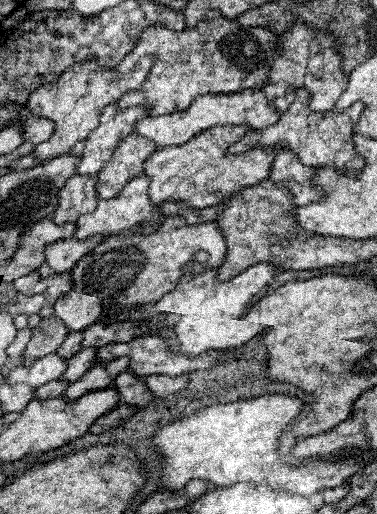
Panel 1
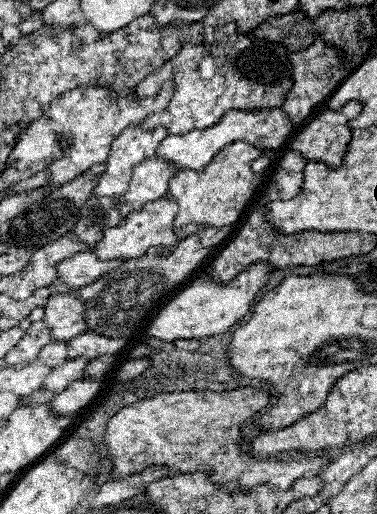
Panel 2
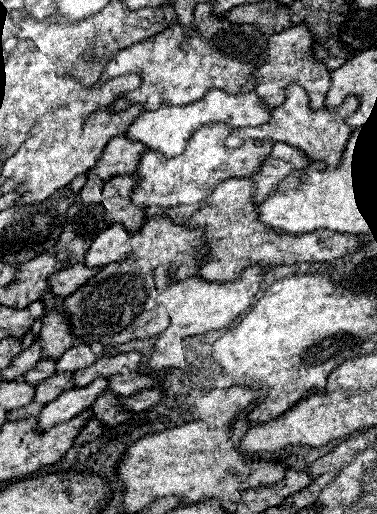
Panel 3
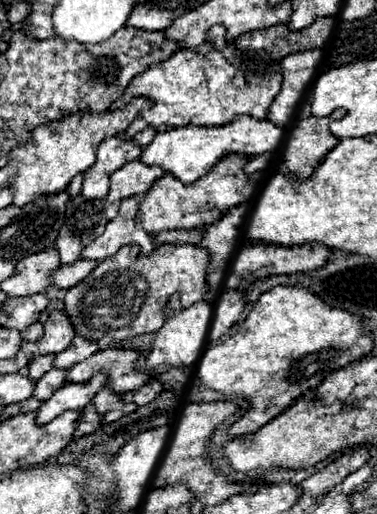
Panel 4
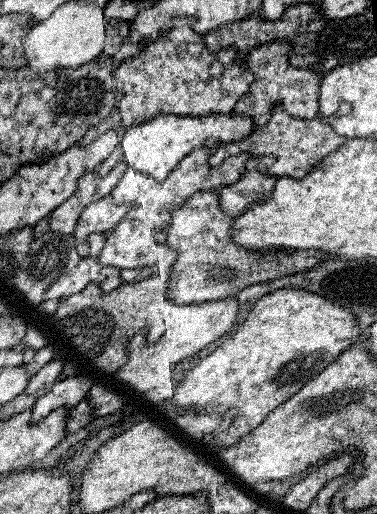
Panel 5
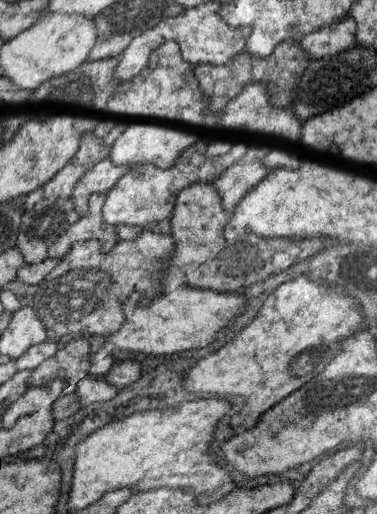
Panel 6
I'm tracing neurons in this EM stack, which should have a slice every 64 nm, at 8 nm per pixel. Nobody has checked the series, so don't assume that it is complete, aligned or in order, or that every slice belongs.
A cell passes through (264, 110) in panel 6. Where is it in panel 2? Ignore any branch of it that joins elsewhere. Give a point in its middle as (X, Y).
(321, 75)

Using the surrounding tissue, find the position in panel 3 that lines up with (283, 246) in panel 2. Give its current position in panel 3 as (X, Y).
(290, 242)

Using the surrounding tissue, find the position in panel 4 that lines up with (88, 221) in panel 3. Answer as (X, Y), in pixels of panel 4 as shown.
(95, 211)

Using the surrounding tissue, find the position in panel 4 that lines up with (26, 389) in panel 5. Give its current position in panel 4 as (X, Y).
(24, 398)

